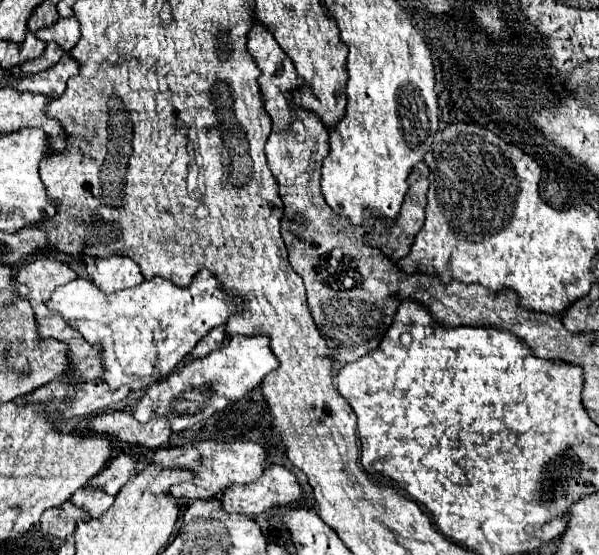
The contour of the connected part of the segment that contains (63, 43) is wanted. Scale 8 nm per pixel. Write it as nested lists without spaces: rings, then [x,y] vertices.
[[[75,16],[71,18],[59,18],[53,26],[43,28],[37,32],[37,36],[45,42],[57,42],[65,52],[69,52],[81,38],[79,22]]]

